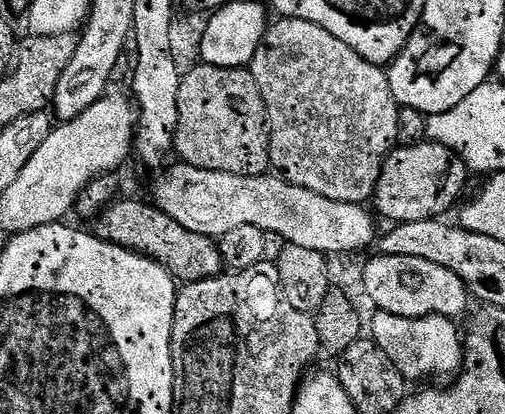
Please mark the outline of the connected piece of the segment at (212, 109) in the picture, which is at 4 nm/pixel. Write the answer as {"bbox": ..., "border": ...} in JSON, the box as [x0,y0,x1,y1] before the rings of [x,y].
{"bbox":[174,64,272,177],"border":[[[196,64],[196,69],[191,69],[179,78],[179,94],[177,95],[177,131],[175,132],[174,152],[179,152],[178,160],[185,165],[201,167],[209,171],[225,171],[233,175],[245,175],[246,177],[264,176],[272,168],[271,164],[271,135],[267,128],[267,111],[262,101],[261,91],[258,90],[254,77],[247,69],[226,69],[225,67],[213,67],[212,65]]]}

